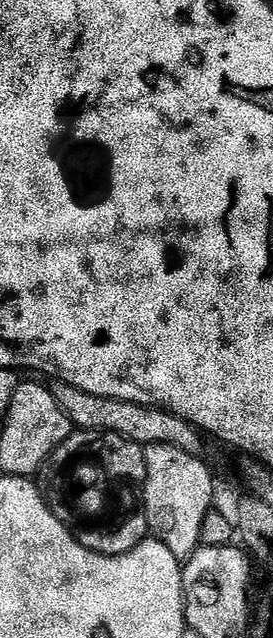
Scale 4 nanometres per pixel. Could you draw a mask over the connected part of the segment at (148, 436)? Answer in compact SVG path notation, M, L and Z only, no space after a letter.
M55 383L52 391L56 402L64 410L71 425L78 430L97 430L99 433L114 432L117 436L123 436L125 440L131 440L143 446L151 444L167 444L176 446L193 456L202 456L203 433L193 428L187 420L174 416L159 408L141 408L132 402L120 402L112 398L100 398L92 394L84 394L84 390L76 390L70 384Z

